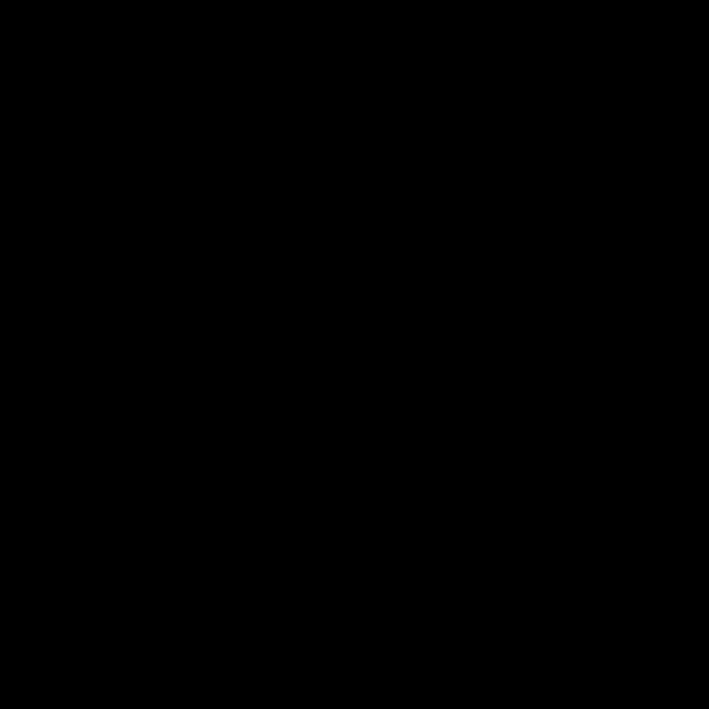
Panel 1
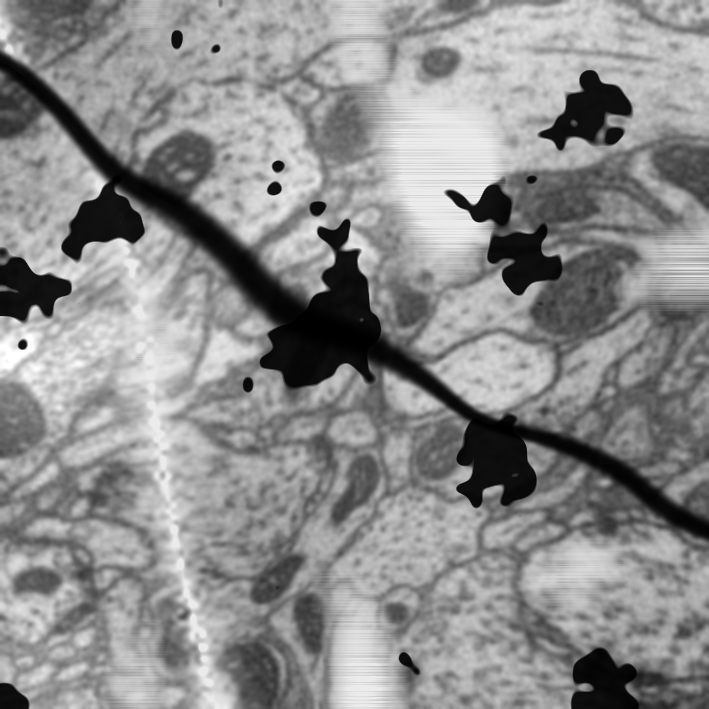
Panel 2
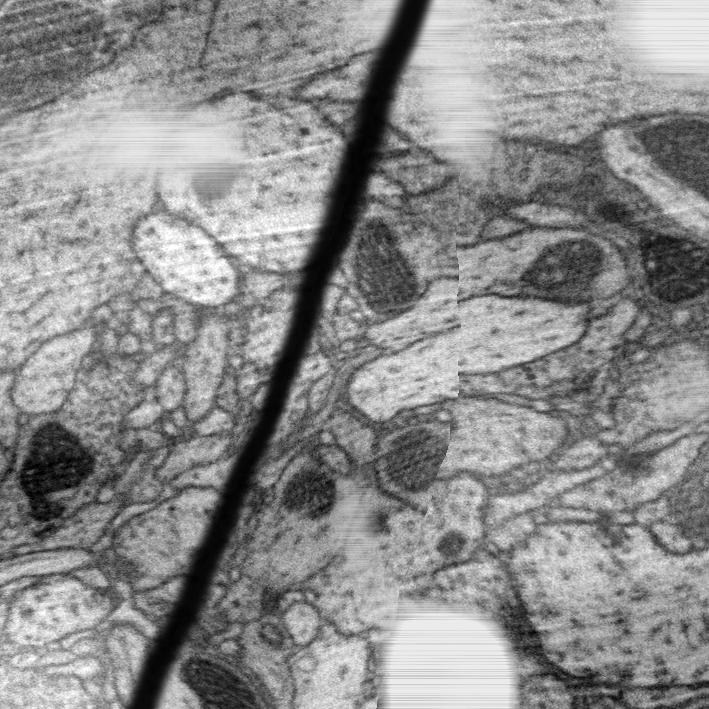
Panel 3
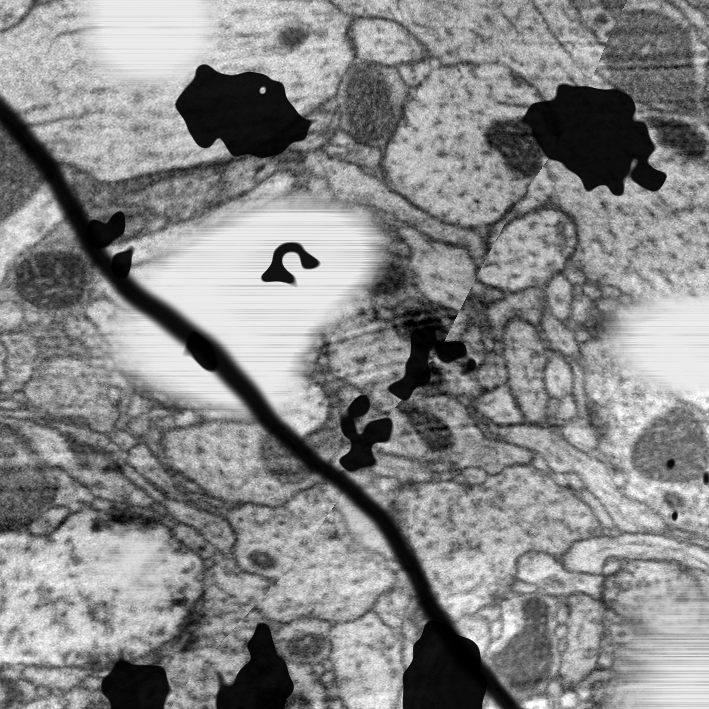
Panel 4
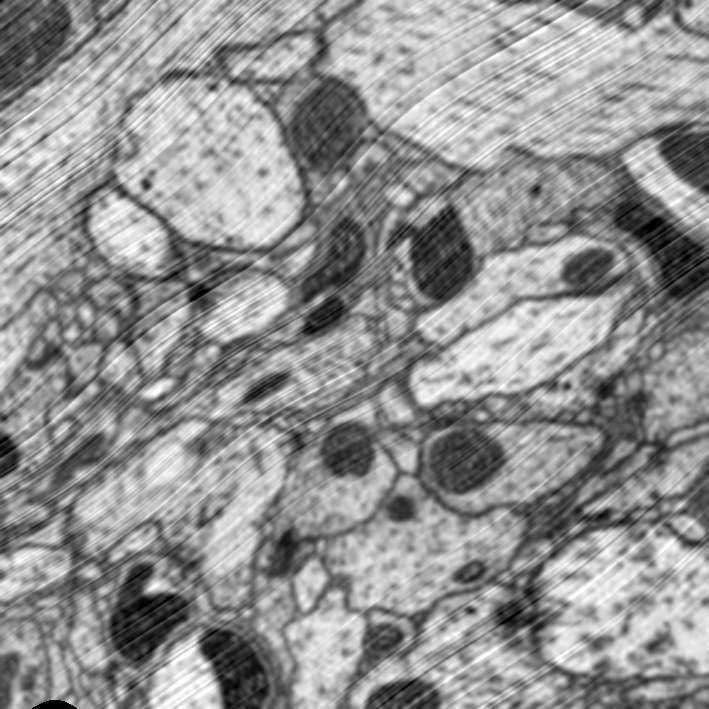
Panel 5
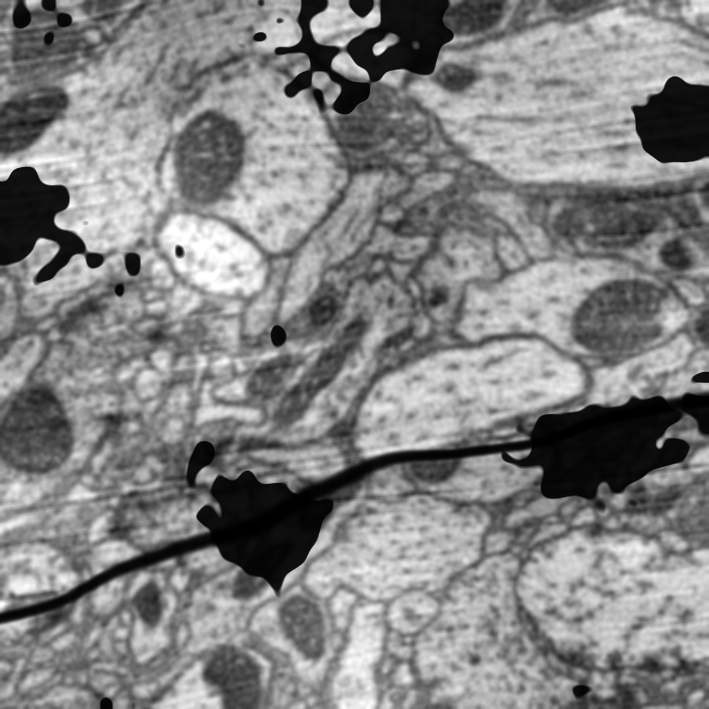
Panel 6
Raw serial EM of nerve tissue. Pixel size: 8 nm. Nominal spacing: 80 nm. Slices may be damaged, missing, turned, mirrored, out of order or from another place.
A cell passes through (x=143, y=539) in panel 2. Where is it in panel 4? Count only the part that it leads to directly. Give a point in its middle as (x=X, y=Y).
(x=588, y=555)

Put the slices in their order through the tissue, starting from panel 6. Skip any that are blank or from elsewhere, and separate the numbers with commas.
6, 2, 4, 3, 5

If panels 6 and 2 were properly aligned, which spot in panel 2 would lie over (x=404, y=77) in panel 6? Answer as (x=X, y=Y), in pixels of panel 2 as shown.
(x=397, y=72)

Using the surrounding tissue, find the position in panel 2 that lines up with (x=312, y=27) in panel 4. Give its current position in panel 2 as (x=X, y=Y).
(x=416, y=50)

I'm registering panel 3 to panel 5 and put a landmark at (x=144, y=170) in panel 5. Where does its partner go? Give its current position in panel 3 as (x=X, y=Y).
(x=184, y=186)

